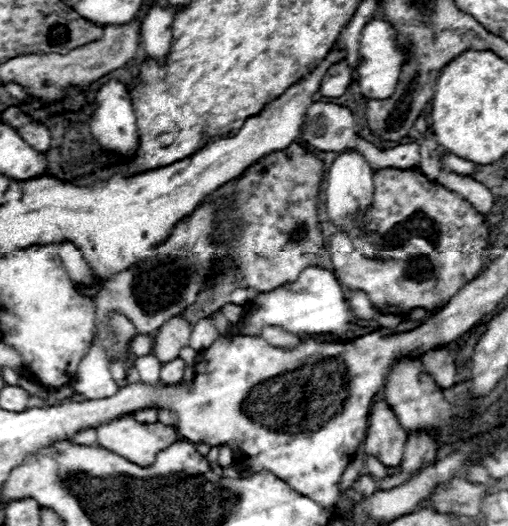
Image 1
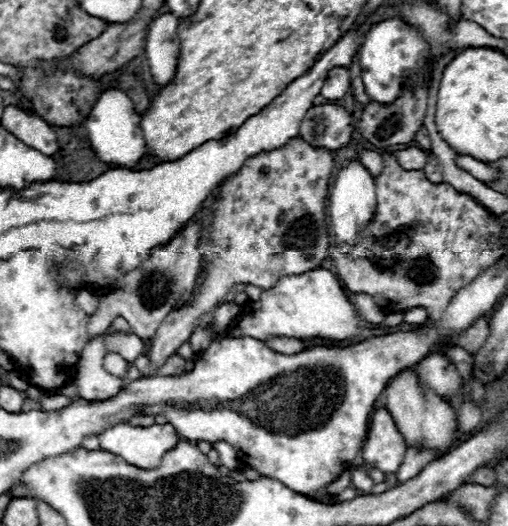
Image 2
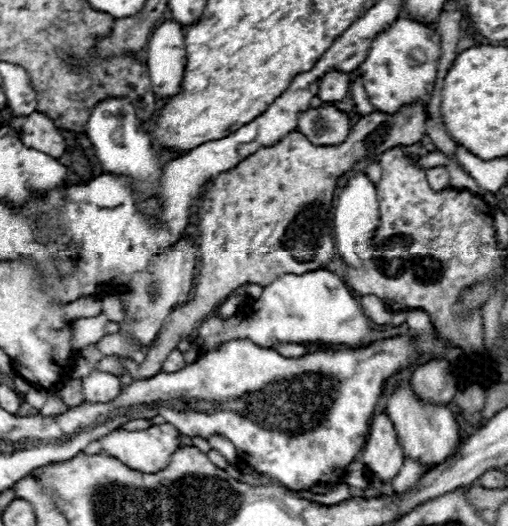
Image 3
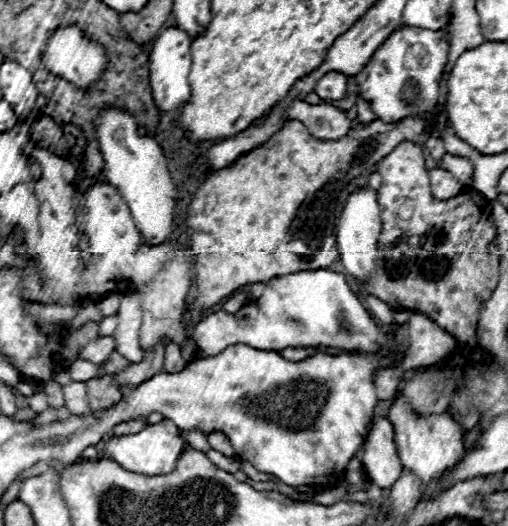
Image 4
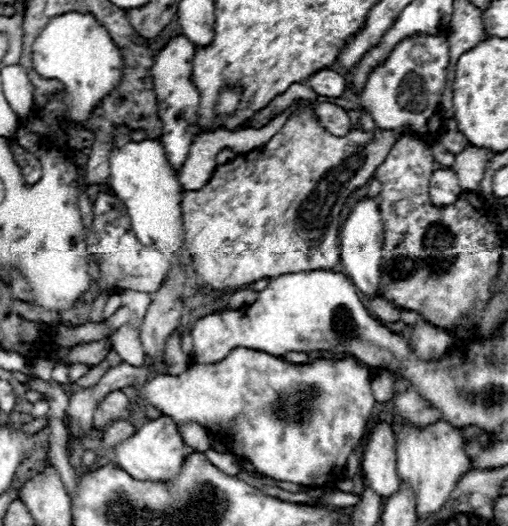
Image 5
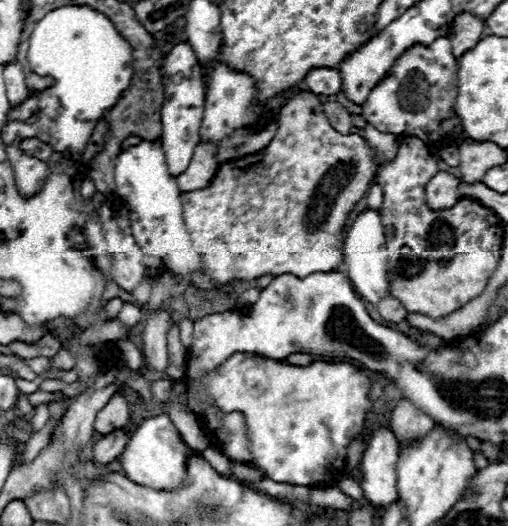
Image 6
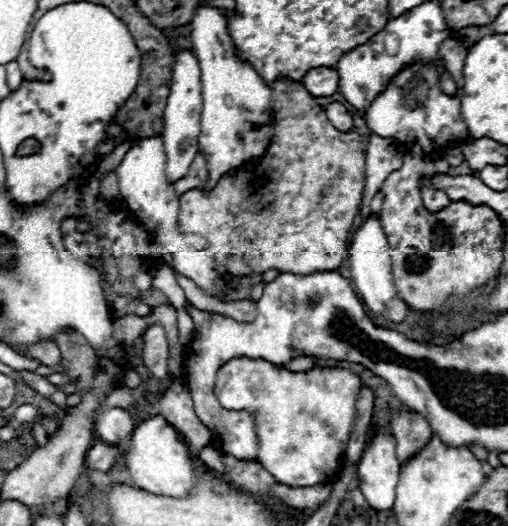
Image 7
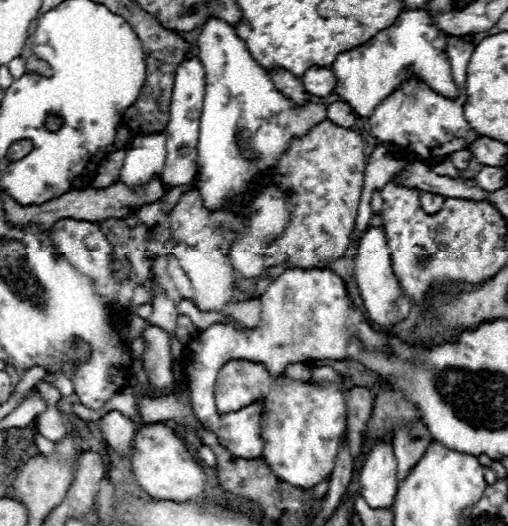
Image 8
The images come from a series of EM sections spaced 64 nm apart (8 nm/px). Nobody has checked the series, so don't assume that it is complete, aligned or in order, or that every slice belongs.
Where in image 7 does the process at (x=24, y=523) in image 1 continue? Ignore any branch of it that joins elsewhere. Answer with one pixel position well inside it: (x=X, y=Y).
(x=12, y=519)

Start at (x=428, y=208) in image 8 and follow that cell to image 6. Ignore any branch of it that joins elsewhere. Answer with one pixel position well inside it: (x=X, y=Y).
(x=442, y=192)

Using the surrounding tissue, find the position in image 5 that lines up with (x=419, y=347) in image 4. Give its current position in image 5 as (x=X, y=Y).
(x=419, y=347)

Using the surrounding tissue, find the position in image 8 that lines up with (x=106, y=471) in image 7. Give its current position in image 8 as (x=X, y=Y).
(x=106, y=471)

